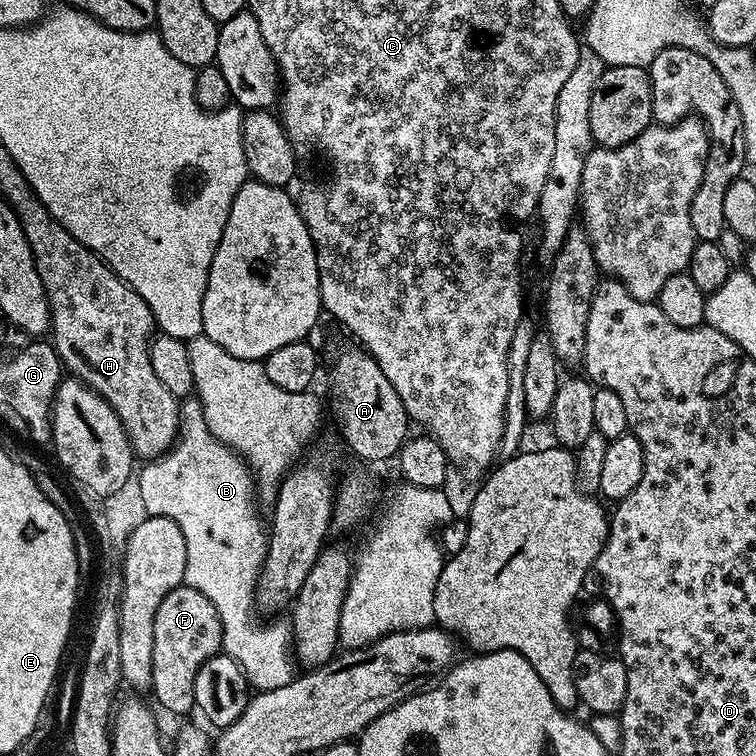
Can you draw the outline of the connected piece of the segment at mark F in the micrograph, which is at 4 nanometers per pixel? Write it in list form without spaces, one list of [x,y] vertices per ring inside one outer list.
[[[181,586],[170,590],[170,594],[166,594],[166,598],[162,598],[162,606],[158,606],[158,614],[154,614],[154,674],[152,675],[151,695],[156,695],[156,700],[168,712],[173,712],[176,716],[184,716],[188,711],[196,708],[195,702],[195,675],[202,669],[203,664],[219,653],[222,648],[222,622],[218,618],[218,610],[214,610],[214,602],[210,602],[210,598],[206,598],[206,594],[202,594],[198,590]]]

